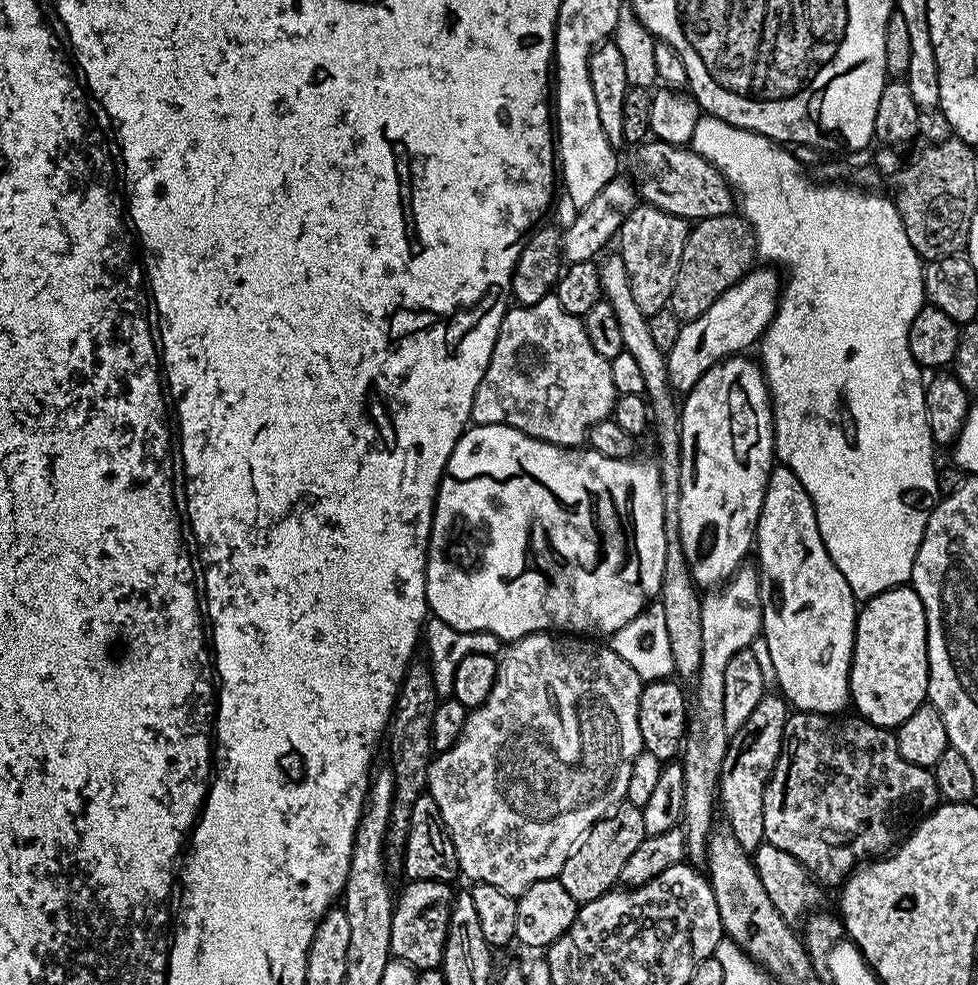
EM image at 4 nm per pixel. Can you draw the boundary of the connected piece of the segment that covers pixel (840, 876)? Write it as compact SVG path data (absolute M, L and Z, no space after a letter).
M799 710L793 711L788 717L786 726L784 727L784 744L780 747L780 757L778 762L774 766L772 771L772 777L770 782L766 786L766 794L762 798L762 826L764 827L764 838L767 843L778 846L778 850L786 850L786 854L790 854L795 860L799 862L807 870L807 872L812 876L812 879L819 882L821 885L827 886L829 884L833 890L839 889L843 885L844 881L856 871L857 868L861 867L865 862L871 862L877 858L883 857L885 854L891 853L893 849L897 847L909 835L910 829L917 822L924 819L924 817L929 816L933 810L941 803L940 791L938 786L934 782L931 771L929 769L923 768L922 766L914 766L914 762L906 762L906 758L902 758L902 754L898 754L898 742L896 741L895 731L889 730L887 728L879 728L877 724L870 723L869 720L863 718L855 718L856 720L840 720L844 718L833 718L832 716L820 716L817 712L801 712Z

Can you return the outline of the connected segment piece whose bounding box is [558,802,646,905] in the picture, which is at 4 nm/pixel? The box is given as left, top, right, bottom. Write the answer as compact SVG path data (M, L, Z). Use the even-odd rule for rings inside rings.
M627 802L613 808L608 815L601 818L576 845L574 854L566 858L566 866L562 866L560 871L558 879L562 886L566 886L570 898L574 898L577 905L582 905L613 891L622 874L622 866L626 866L630 854L634 854L634 850L642 846L645 835L641 809Z

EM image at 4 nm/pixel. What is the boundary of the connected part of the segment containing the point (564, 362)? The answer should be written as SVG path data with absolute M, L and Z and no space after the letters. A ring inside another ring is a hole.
M549 294L533 304L509 307L502 318L486 374L482 374L472 399L471 423L505 424L559 448L580 448L588 439L588 431L611 417L617 395L614 378L610 378L610 360L594 350L585 321L564 312L556 295Z

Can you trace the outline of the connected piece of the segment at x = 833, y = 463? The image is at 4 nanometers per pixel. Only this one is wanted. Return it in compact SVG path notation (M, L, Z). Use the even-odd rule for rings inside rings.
M704 114L697 119L696 125L694 126L694 134L692 135L690 147L692 151L697 152L702 159L706 162L710 162L715 168L717 168L720 173L726 177L733 189L735 189L738 193L739 203L740 200L744 203L742 215L744 219L752 225L752 232L756 235L756 251L759 259L764 262L772 262L768 260L777 260L777 262L780 263L786 271L788 271L788 280L786 276L786 279L782 284L782 299L776 306L776 316L770 322L768 331L764 333L758 344L758 349L760 348L760 356L758 355L758 360L763 367L764 375L768 381L768 394L772 402L772 419L776 429L775 459L779 461L783 467L794 470L794 474L798 474L798 482L802 482L802 486L806 486L806 490L814 502L814 510L816 511L816 517L818 518L818 530L822 534L822 542L826 546L826 550L830 554L830 558L834 562L834 566L838 566L838 570L842 570L842 578L846 578L846 582L850 586L853 596L857 598L871 598L878 595L879 592L885 592L891 588L898 588L907 585L912 578L914 558L918 554L918 546L922 542L922 534L926 530L928 515L932 513L932 509L935 508L938 503L938 495L936 491L936 472L938 469L938 464L937 462L935 463L932 461L932 459L936 456L937 449L930 443L930 437L928 435L928 423L926 422L926 398L922 395L922 379L920 380L922 369L919 364L913 364L910 350L906 347L906 334L910 330L910 322L912 321L912 317L916 316L918 314L918 310L922 307L922 258L917 252L912 251L912 247L910 246L910 238L906 238L904 236L904 227L896 215L896 205L895 203L890 202L889 197L887 200L884 196L868 196L872 194L862 194L866 196L856 196L856 193L858 193L857 189L852 186L820 186L824 188L816 188L817 181L815 179L812 179L813 181L807 180L807 178L800 173L799 166L792 164L791 154L788 152L783 152L783 150L780 149L783 147L777 146L771 140L763 139L756 132L751 132L745 128L735 128L734 126L730 126L724 120L719 120L717 116Z

